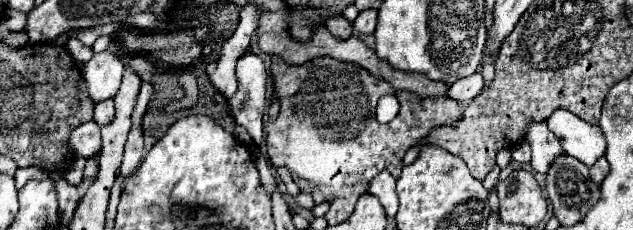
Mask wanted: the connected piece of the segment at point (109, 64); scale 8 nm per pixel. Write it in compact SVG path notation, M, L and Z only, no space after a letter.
M110 52L94 54L82 66L82 74L86 80L90 100L98 104L108 98L114 98L122 84L122 72L124 72L124 64L114 54Z

